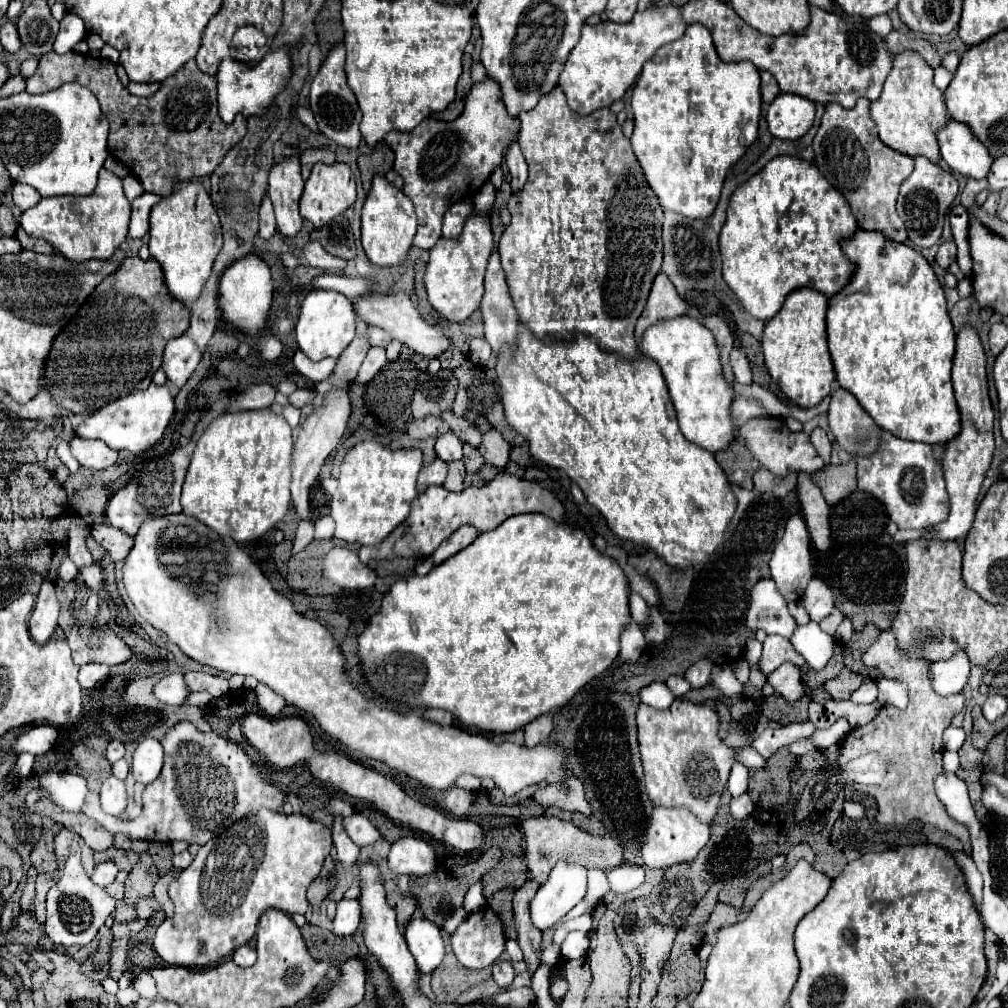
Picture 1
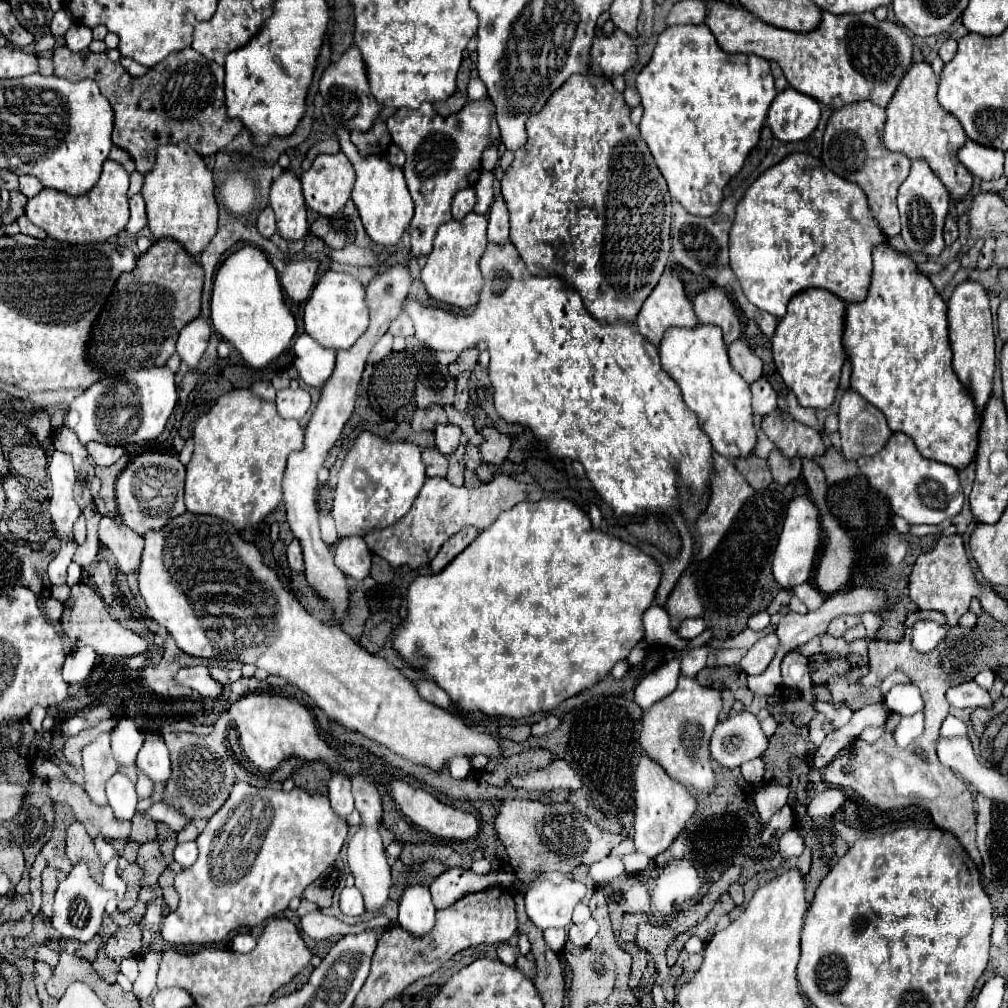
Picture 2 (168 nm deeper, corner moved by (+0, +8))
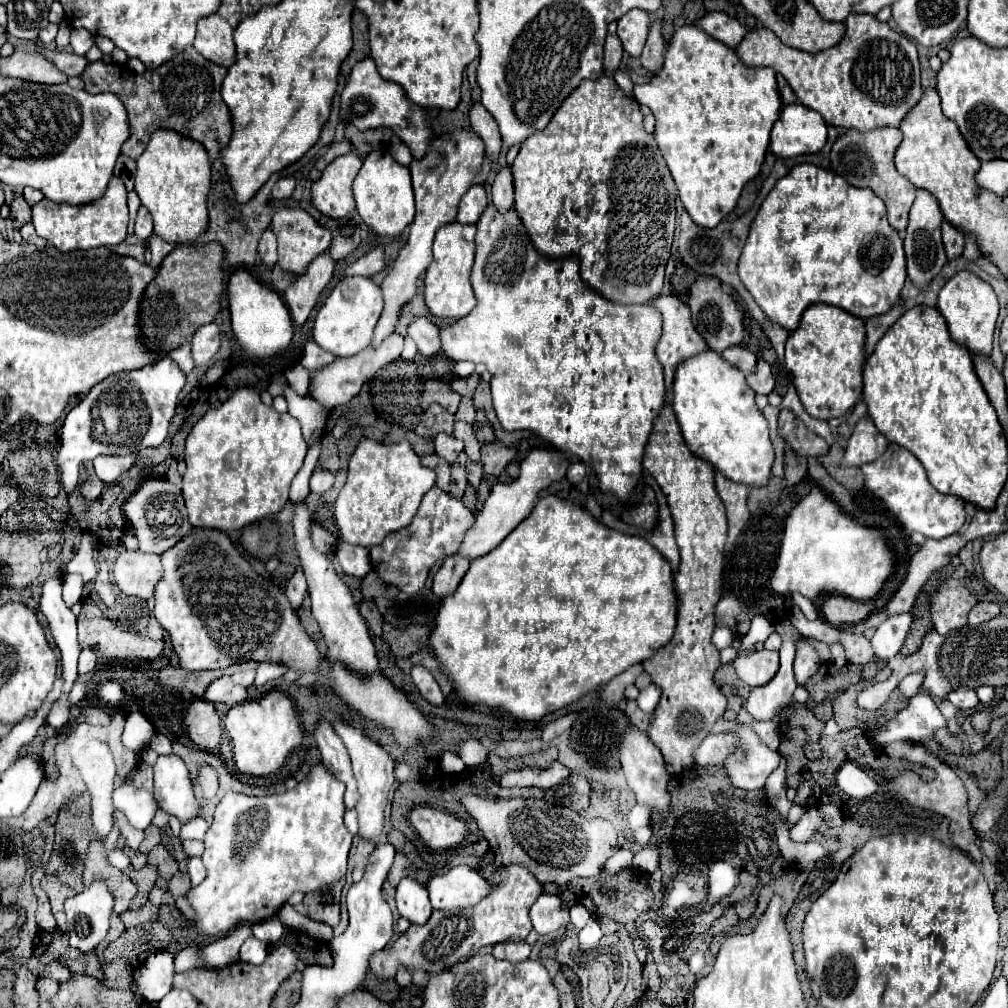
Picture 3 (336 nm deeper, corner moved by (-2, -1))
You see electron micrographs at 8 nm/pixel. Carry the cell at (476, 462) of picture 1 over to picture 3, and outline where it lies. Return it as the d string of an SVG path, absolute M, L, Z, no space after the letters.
M468 460L468 462L466 462L466 472L468 472L468 482L470 482L474 488L478 488L478 484L480 484L480 480L482 480L482 476L484 476L480 462Z

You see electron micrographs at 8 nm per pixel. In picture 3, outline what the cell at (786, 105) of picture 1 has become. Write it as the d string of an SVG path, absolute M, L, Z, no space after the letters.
M682 26L674 32L666 50L664 68L648 84L635 84L634 98L640 104L646 104L656 116L654 138L672 172L686 212L702 228L718 226L718 222L734 210L742 188L762 168L768 150L768 136L772 154L780 158L816 154L826 144L826 122L820 118L820 114L806 110L802 104L790 104L782 110L776 72L772 68L748 68L732 48L708 36L698 26Z

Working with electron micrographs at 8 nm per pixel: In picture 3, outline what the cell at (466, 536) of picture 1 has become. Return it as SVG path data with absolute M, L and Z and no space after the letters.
M456 556L446 558L442 568L436 572L436 578L434 578L434 592L436 592L436 596L446 598L446 596L454 594L458 584L464 578L468 566L470 566L470 562L464 560L464 558L456 558Z

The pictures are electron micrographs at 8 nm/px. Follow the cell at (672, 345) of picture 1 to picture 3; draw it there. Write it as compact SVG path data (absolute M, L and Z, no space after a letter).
M706 350L704 354L698 354L696 358L690 358L688 362L682 362L678 366L676 382L674 382L674 396L672 396L672 410L680 424L684 442L692 450L692 454L710 462L716 472L720 472L724 478L736 484L762 488L768 484L772 476L770 472L774 464L774 446L770 442L768 422L758 410L754 396L756 394L746 384L744 374L740 374L734 366L728 366L714 350Z

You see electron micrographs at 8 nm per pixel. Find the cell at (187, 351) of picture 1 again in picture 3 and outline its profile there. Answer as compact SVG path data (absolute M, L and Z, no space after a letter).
M210 322L202 326L192 338L192 356L196 366L208 366L220 348L220 328Z

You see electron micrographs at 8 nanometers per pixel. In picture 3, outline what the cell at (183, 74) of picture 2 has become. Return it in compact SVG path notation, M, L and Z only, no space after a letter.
M186 46L180 54L176 54L162 66L154 70L144 70L142 74L132 72L128 66L104 62L92 62L82 74L88 92L112 92L124 102L132 120L132 136L122 146L122 154L134 160L144 152L152 132L158 128L172 128L186 138L202 142L206 152L214 160L232 136L230 112L220 96L224 76L224 66L202 58L202 54L198 54L192 46Z

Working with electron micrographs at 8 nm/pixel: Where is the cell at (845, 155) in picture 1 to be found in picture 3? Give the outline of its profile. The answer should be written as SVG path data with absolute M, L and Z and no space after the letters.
M874 128L866 132L858 130L846 130L844 136L840 136L830 152L832 170L846 178L852 186L864 186L874 190L876 196L884 200L888 206L888 220L898 232L904 232L908 226L908 212L916 198L916 188L910 186L910 182L898 174L894 168L894 152L902 142L902 132L898 128Z

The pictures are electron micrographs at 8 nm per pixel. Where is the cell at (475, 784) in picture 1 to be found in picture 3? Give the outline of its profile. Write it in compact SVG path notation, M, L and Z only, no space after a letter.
M444 752L442 754L442 770L446 772L446 774L462 774L464 770L466 770L466 764L460 760L460 756L458 754L454 754L454 752Z

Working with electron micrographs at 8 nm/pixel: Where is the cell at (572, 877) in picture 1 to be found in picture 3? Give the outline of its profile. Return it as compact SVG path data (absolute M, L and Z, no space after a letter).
M542 894L530 908L532 926L538 934L552 934L570 924L568 912L562 908L560 896Z

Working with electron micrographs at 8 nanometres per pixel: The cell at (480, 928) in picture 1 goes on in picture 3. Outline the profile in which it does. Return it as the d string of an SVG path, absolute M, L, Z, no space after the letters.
M522 864L502 866L488 880L492 884L492 890L484 900L466 910L434 910L426 924L412 924L400 938L392 942L390 948L372 954L368 960L370 970L380 980L394 978L396 966L422 968L424 972L440 972L456 964L456 960L472 956L482 946L494 946L504 940L524 940L532 930L528 910L542 894L542 884Z

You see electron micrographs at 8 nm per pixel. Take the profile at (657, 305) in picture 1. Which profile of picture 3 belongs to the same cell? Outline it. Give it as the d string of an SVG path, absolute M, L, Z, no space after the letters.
M658 296L654 306L662 314L662 336L656 344L656 358L664 366L666 388L670 392L678 364L708 350L708 346L692 326L688 306L676 296Z

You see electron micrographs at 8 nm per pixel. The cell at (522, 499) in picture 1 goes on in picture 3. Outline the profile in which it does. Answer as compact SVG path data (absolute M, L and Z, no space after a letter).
M434 486L428 494L424 494L418 514L414 516L408 528L388 534L388 538L384 538L380 546L370 548L372 566L380 574L384 584L392 584L406 594L416 594L424 588L432 564L438 562L440 558L452 556L458 550L472 522L474 522L474 512L470 512L458 498Z

